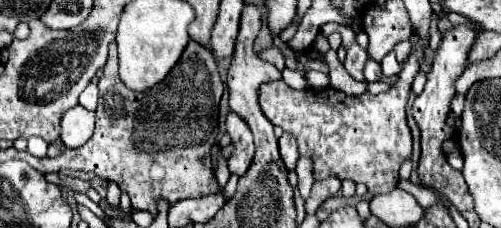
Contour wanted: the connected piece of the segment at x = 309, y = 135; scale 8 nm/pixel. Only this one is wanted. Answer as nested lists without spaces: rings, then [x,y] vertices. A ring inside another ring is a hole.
[[[412,52],[402,64],[396,86],[378,96],[368,92],[362,96],[348,96],[334,88],[294,90],[282,80],[266,82],[258,88],[258,104],[274,126],[280,126],[296,138],[300,156],[312,160],[314,180],[336,176],[338,180],[366,184],[372,196],[388,194],[398,184],[400,164],[408,160],[412,152],[412,136],[404,108],[418,70],[420,52]]]

